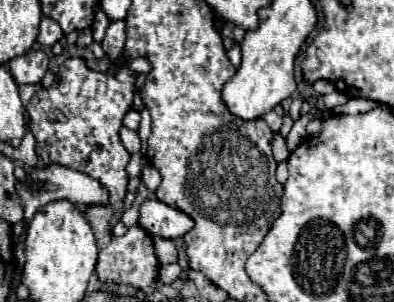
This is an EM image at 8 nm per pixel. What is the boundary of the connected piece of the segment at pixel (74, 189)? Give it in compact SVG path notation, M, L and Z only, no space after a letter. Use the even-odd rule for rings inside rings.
M51 164L47 168L31 170L25 182L17 182L17 192L19 192L19 196L23 200L23 206L25 206L27 224L31 222L33 214L41 206L45 206L47 202L53 202L53 200L71 200L75 204L89 206L89 204L105 204L107 198L109 198L109 194L105 194L105 188L97 180L89 178L87 174L81 174L81 172L65 168L65 166L57 166L57 164Z

